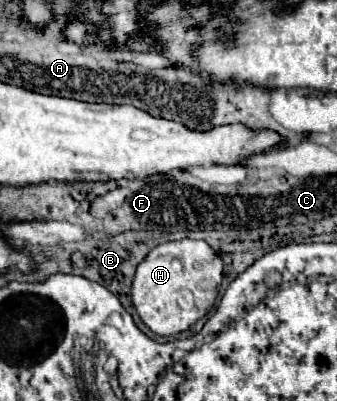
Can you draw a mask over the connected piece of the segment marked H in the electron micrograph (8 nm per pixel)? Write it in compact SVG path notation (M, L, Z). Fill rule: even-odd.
M182 239L154 247L132 281L132 301L140 319L158 335L174 335L186 331L202 319L216 303L222 283L222 259L206 241Z

